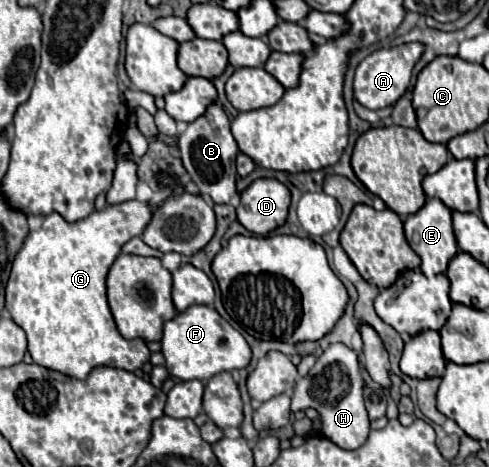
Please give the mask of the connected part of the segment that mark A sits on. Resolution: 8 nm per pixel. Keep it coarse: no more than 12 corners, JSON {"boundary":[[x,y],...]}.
{"boundary":[[419,41],[373,51],[357,65],[355,99],[383,109],[407,91]]}

